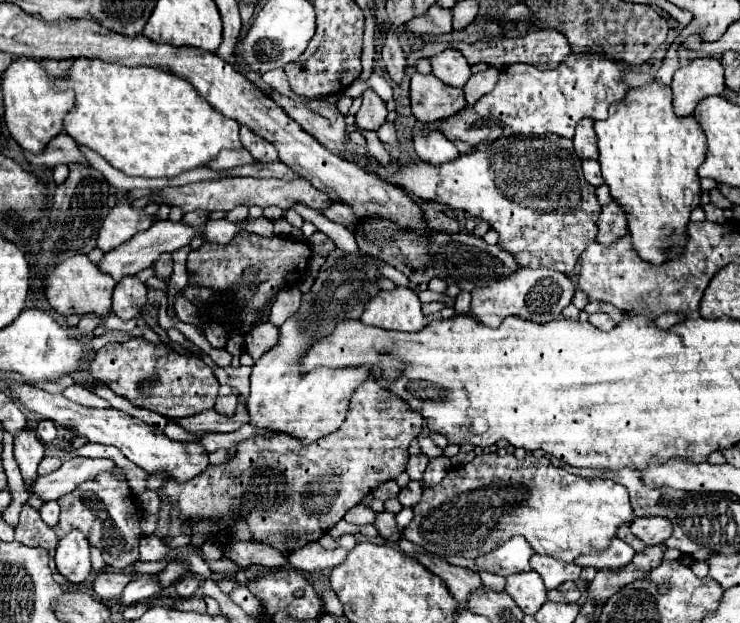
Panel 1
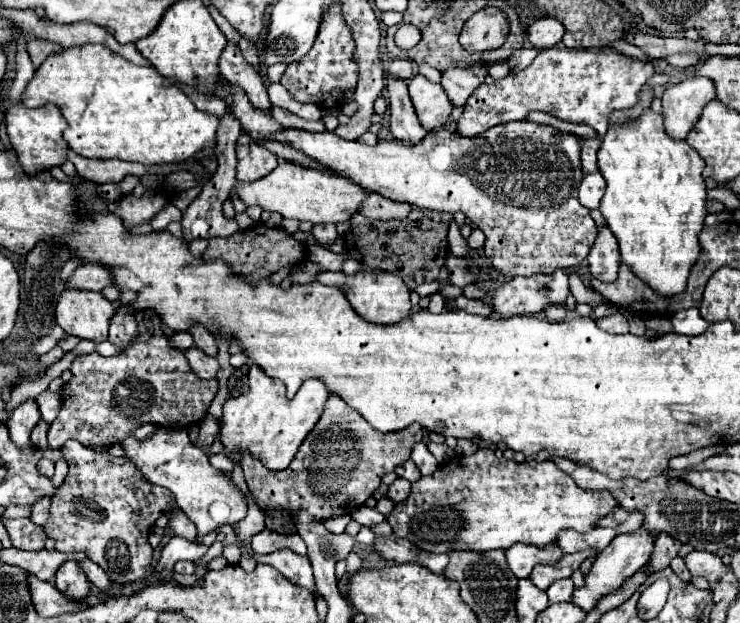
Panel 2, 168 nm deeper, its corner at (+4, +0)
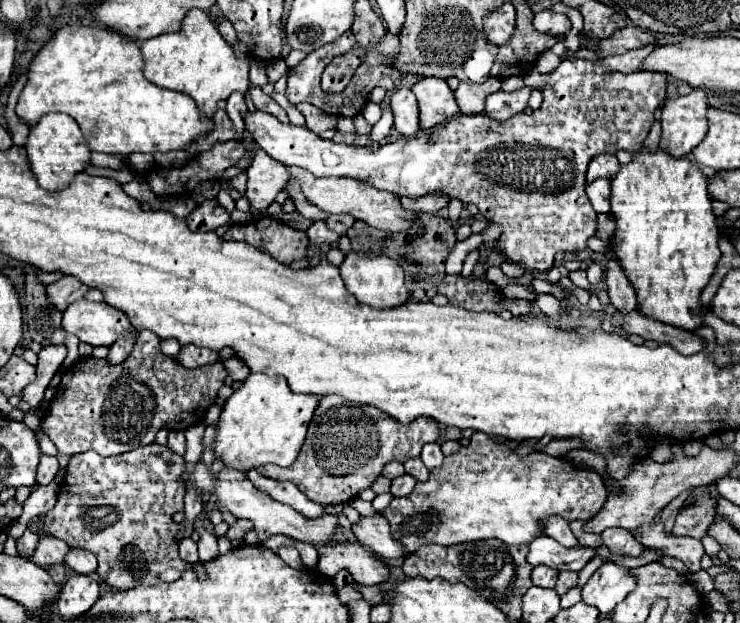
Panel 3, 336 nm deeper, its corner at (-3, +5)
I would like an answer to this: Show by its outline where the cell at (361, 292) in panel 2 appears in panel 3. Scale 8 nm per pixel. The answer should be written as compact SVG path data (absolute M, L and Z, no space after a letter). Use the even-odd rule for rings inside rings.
M350 252L340 266L340 274L346 284L346 290L350 294L354 294L358 302L368 304L372 308L378 308L378 310L380 308L396 308L396 306L408 302L408 298L410 298L402 266L398 266L396 260L392 260L388 256Z

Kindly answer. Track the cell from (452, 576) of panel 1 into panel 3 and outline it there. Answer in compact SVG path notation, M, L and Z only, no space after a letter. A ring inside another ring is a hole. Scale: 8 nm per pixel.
M382 514L362 518L358 524L352 524L352 532L356 534L362 546L368 546L382 558L406 558L408 552L404 550L402 542L392 538L388 520Z

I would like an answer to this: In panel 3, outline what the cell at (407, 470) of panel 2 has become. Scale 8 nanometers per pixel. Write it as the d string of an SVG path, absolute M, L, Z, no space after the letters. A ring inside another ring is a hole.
M412 458L412 460L406 460L404 462L404 468L408 474L412 474L416 480L424 482L428 478L428 468L424 466L424 462L420 458Z

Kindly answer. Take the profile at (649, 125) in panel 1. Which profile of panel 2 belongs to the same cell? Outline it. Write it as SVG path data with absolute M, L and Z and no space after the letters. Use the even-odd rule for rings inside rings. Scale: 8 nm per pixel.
M645 111L641 119L629 121L627 125L609 127L601 141L599 171L607 183L607 189L601 199L599 211L603 213L611 233L617 237L621 263L627 265L633 275L637 275L661 297L673 297L683 293L687 287L689 271L701 255L699 233L707 215L707 189L701 177L703 159L687 145L687 141L677 143L669 139L663 129L661 115L653 111Z

